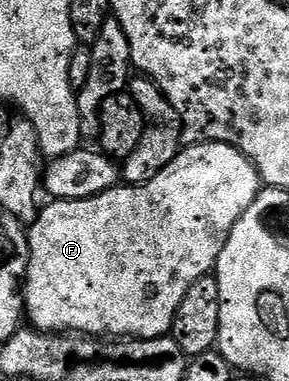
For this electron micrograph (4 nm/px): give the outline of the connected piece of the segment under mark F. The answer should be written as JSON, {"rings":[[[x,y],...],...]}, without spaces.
{"rings":[[[214,142],[213,144],[189,144],[181,150],[174,162],[158,174],[158,178],[150,178],[145,184],[117,186],[85,200],[52,200],[41,207],[35,220],[28,228],[28,245],[30,246],[30,266],[28,279],[24,282],[24,306],[31,327],[49,334],[83,334],[88,338],[139,338],[149,340],[171,333],[174,314],[178,306],[182,306],[182,298],[186,298],[186,290],[198,282],[198,278],[209,275],[215,269],[218,258],[230,238],[230,230],[246,214],[246,210],[256,200],[262,190],[262,181],[256,165],[246,154],[242,154],[234,146]]]}

